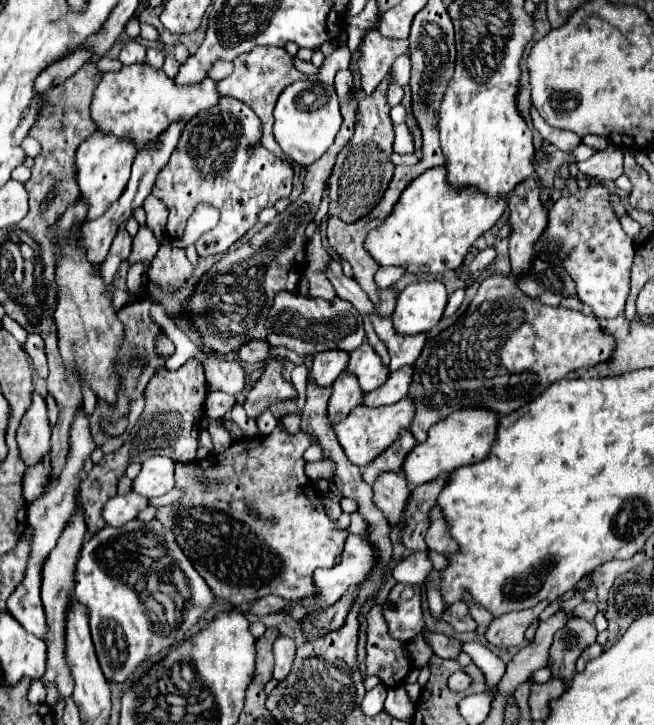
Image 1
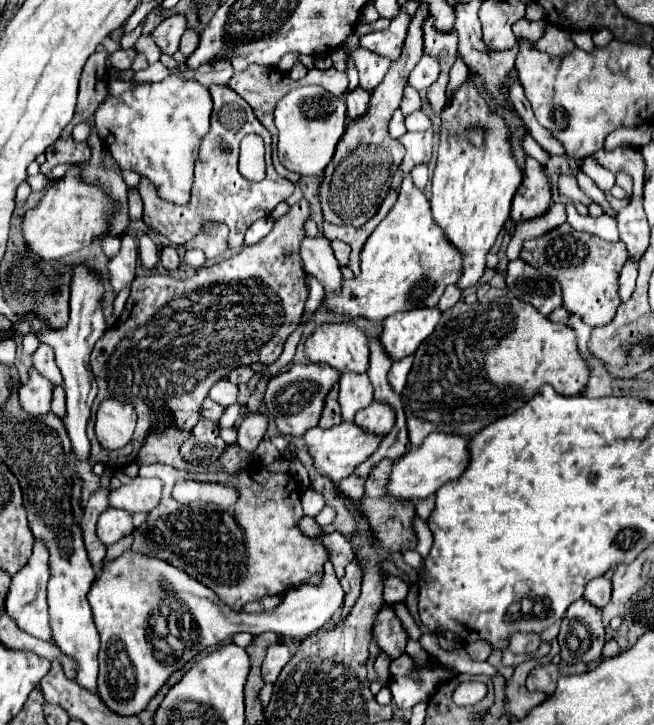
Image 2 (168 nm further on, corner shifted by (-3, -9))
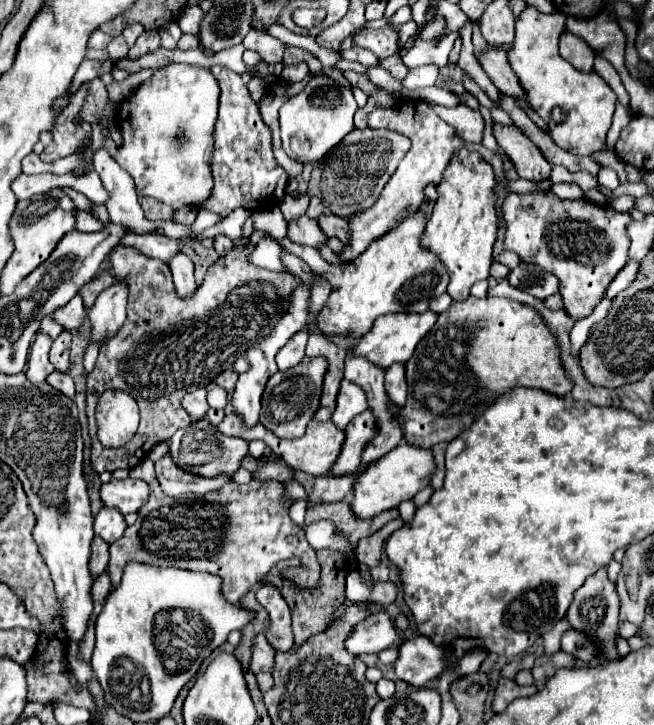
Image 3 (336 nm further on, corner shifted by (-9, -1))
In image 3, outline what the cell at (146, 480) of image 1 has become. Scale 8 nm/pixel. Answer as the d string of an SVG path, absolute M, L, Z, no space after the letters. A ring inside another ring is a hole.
M124 478L124 480L110 480L108 484L102 484L100 496L104 500L104 506L118 508L122 514L138 512L142 504L148 502L150 488L144 480Z

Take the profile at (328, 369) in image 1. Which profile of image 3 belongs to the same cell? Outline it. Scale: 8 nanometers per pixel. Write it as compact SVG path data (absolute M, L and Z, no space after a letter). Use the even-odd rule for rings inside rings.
M322 356L308 358L286 372L276 372L272 380L268 380L264 396L262 396L262 412L260 422L272 430L278 438L300 438L306 432L308 422L314 418L316 408L320 406L320 392L324 384L324 372L328 368L328 360Z

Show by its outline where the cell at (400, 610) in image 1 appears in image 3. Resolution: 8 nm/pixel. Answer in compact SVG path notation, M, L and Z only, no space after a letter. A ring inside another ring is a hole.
M386 610L370 614L366 620L362 620L356 626L356 632L350 634L346 640L348 652L354 656L360 654L378 654L386 648L398 648L400 636L396 636L396 626L394 620Z

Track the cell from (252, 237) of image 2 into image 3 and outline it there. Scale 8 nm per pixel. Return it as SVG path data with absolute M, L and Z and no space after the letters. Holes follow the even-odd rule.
M266 236L256 244L256 252L253 252L250 260L260 268L284 272L284 266L280 264L280 244L272 236Z

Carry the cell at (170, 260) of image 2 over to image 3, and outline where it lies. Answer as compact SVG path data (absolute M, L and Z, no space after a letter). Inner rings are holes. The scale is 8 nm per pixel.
M178 252L170 262L168 262L172 276L174 276L174 286L178 296L190 296L196 290L196 280L194 280L194 264L192 260L184 254Z

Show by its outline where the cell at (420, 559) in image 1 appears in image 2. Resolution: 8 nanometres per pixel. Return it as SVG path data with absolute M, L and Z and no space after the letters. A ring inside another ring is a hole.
M388 576L388 578L384 580L384 592L382 592L382 596L384 596L384 602L386 602L386 604L404 602L406 594L408 594L408 586L406 586L400 578Z

